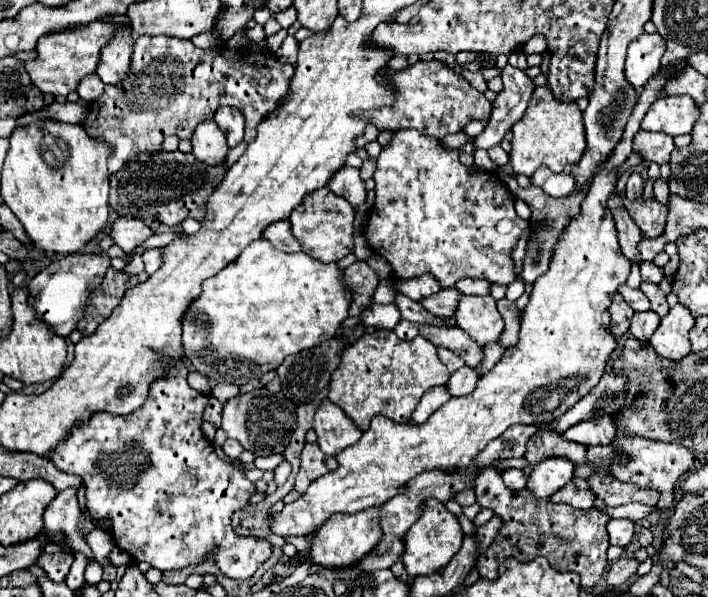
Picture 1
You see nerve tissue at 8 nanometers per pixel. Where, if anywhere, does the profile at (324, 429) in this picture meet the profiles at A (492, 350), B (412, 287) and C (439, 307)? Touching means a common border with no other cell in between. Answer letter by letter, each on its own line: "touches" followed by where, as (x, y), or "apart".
A: apart
B: apart
C: apart

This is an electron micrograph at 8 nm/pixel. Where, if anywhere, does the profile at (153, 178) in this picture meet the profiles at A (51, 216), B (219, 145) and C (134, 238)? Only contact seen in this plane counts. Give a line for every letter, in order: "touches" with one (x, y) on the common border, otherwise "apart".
A: touches (108, 193)
B: touches (198, 159)
C: touches (131, 217)

